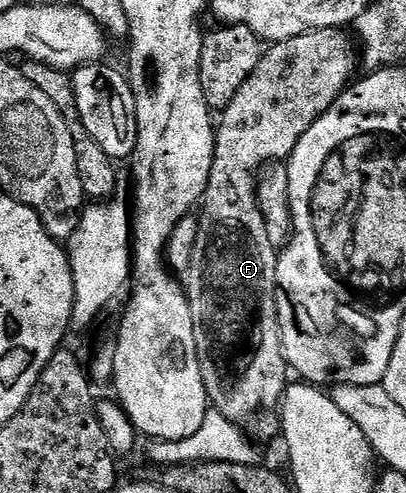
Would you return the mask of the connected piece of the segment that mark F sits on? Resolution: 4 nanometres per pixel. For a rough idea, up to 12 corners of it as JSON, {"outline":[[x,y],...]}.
{"outline":[[331,27],[271,44],[215,128],[186,272],[209,404],[277,438],[290,382],[256,196],[347,91]]}

